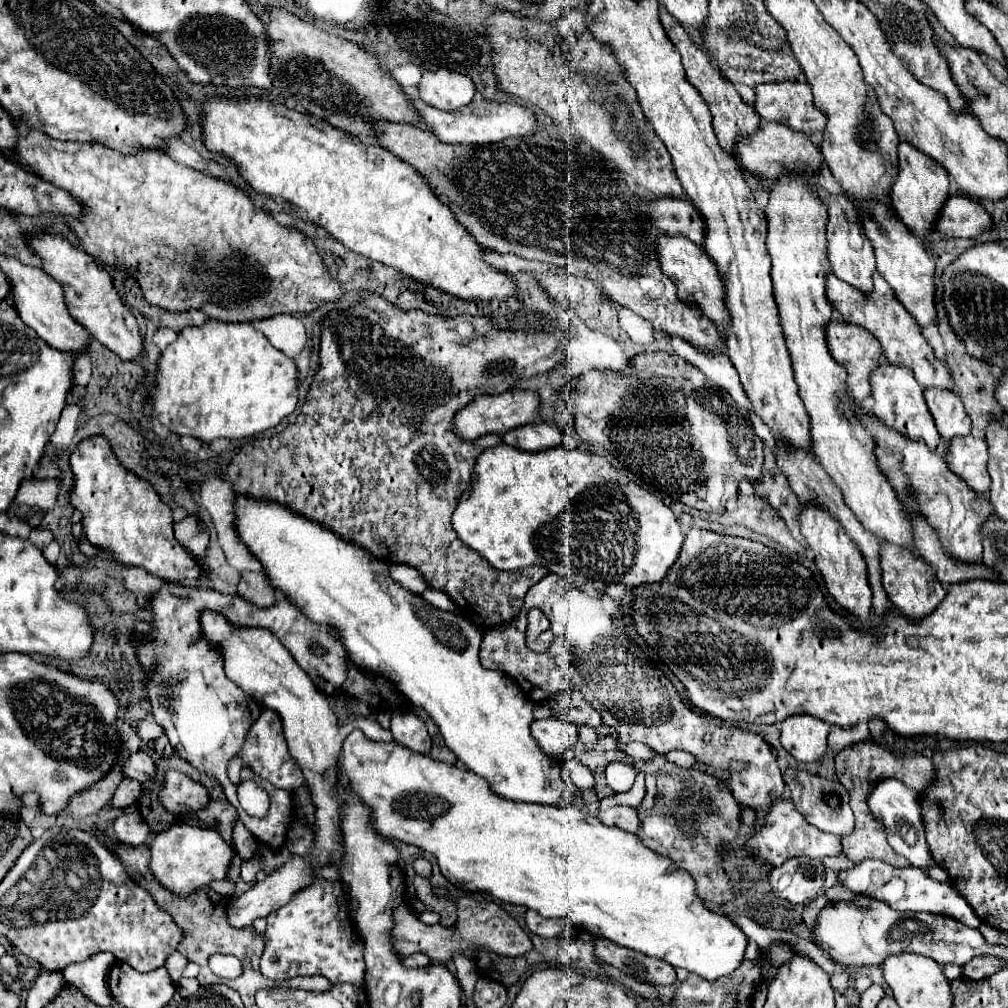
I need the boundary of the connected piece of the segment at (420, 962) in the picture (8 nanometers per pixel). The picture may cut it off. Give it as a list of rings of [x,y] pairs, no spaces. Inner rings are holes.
[[[415,953],[411,957],[405,957],[403,963],[407,967],[427,967],[427,965],[431,965],[431,959],[427,955],[423,955],[423,953]]]

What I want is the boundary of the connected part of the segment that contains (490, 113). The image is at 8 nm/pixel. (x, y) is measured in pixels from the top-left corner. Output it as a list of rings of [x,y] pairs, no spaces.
[[[413,101],[415,109],[419,111],[425,129],[433,131],[443,143],[461,143],[461,145],[487,145],[497,143],[507,137],[525,137],[533,135],[537,131],[537,115],[517,103],[497,103],[497,101],[479,101],[473,105],[467,105],[467,109],[459,109],[453,113],[443,113],[439,109],[433,109],[425,105],[423,101]]]

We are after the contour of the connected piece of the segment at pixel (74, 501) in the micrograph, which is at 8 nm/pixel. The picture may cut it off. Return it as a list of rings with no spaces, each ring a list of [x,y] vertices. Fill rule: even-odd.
[[[93,435],[89,439],[83,439],[77,449],[69,457],[69,465],[73,471],[73,491],[69,495],[69,501],[75,509],[83,513],[83,531],[89,543],[111,551],[113,557],[123,565],[137,565],[147,569],[149,573],[165,579],[165,581],[181,581],[181,579],[197,579],[203,571],[195,559],[177,543],[173,537],[173,517],[169,505],[161,501],[161,497],[155,493],[153,485],[145,479],[139,479],[135,473],[127,471],[117,455],[113,453],[111,443],[103,435]]]

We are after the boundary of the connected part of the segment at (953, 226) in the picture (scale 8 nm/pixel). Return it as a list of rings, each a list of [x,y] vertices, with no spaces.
[[[951,195],[937,221],[937,231],[943,231],[947,237],[975,239],[993,229],[995,221],[985,207],[963,195]]]

